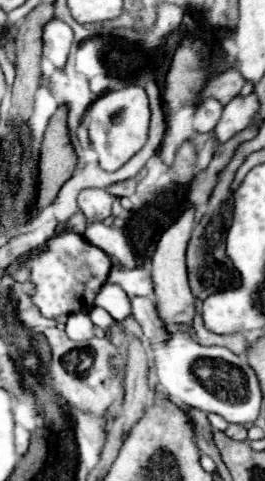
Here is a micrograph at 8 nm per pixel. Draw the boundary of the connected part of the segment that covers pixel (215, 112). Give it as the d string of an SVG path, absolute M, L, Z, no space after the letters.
M209 98L209 100L203 100L201 106L197 106L197 114L195 114L195 122L193 122L193 128L197 132L211 132L217 122L221 120L221 114L223 114L223 104L215 98Z

